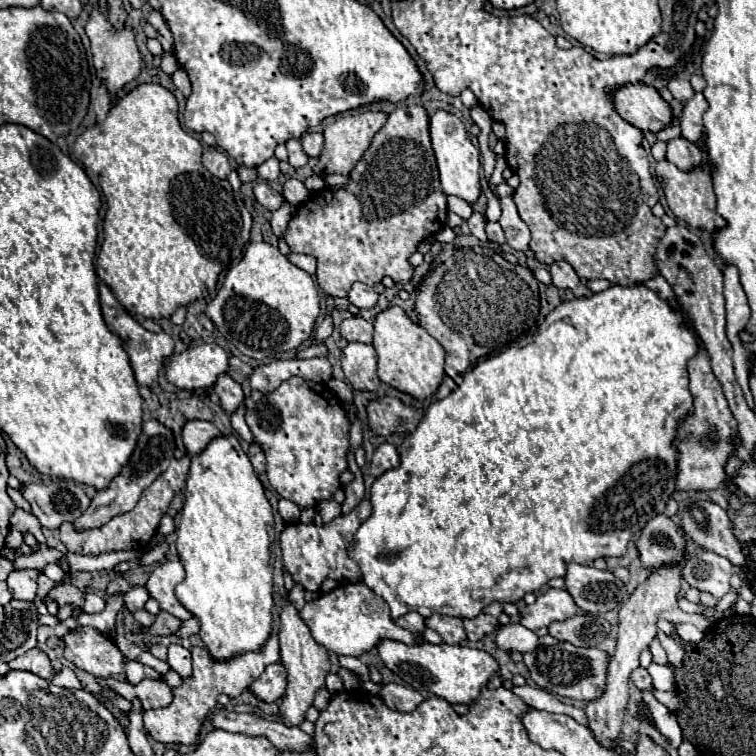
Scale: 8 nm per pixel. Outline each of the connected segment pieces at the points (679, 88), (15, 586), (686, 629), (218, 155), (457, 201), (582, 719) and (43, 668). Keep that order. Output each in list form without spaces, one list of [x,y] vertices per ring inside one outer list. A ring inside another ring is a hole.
[[[673,81],[673,83],[669,83],[667,85],[667,89],[671,91],[671,95],[677,99],[677,101],[681,101],[681,103],[685,103],[687,99],[691,99],[693,97],[693,87],[689,85],[689,81]]]
[[[23,569],[23,571],[15,571],[13,575],[9,575],[7,585],[13,597],[21,601],[33,601],[37,593],[37,577],[41,573],[43,573],[41,569]]]
[[[681,623],[681,625],[675,625],[675,631],[677,635],[683,639],[683,641],[701,641],[703,639],[703,631],[699,631],[695,625],[691,623]]]
[[[205,149],[203,151],[203,165],[215,175],[215,177],[221,177],[221,179],[227,179],[229,171],[231,171],[231,161],[229,157],[221,151],[221,149]]]
[[[451,195],[449,199],[447,199],[447,205],[449,205],[449,211],[453,211],[453,213],[457,213],[459,217],[463,217],[465,221],[471,217],[471,213],[473,213],[473,209],[471,209],[471,205],[465,201],[465,199],[461,199],[461,197],[455,197],[455,195]]]
[[[523,685],[523,687],[513,687],[515,695],[527,703],[529,707],[533,709],[541,709],[541,711],[549,711],[549,713],[565,713],[565,715],[571,715],[575,721],[587,725],[587,717],[585,717],[585,711],[579,709],[579,707],[571,707],[571,705],[565,705],[561,703],[555,695],[539,689],[539,687],[531,687],[531,685]]]
[[[37,647],[31,649],[31,651],[27,651],[27,653],[21,655],[21,657],[15,657],[15,659],[9,663],[9,667],[11,667],[11,669],[31,671],[31,673],[47,679],[47,681],[51,681],[51,679],[55,677],[55,671],[53,671],[53,667],[51,667],[49,657],[47,657],[41,649],[37,649]]]

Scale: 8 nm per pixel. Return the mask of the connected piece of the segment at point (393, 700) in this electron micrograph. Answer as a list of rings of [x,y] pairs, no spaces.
[[[387,683],[383,685],[379,697],[387,703],[387,707],[395,707],[399,711],[413,711],[421,701],[423,701],[423,695],[419,691],[415,691],[413,687],[405,687],[405,685],[397,685],[397,683]]]

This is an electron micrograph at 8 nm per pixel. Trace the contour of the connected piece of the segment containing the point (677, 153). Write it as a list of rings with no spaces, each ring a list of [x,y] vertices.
[[[677,137],[667,141],[667,159],[685,171],[685,169],[697,167],[703,161],[703,153],[697,149],[695,143],[683,137]]]

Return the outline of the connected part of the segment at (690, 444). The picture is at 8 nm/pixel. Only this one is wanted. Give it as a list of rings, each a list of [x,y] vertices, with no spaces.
[[[703,347],[689,361],[689,389],[693,395],[695,409],[681,423],[679,435],[675,439],[675,445],[681,451],[677,489],[683,489],[683,491],[717,489],[719,485],[725,483],[725,463],[733,451],[733,441],[729,441],[729,439],[733,439],[737,435],[737,421],[723,395],[721,383],[717,381],[717,377],[711,371],[709,355]]]

